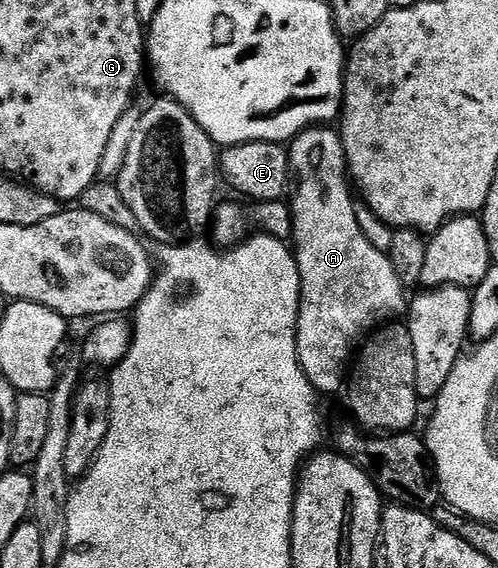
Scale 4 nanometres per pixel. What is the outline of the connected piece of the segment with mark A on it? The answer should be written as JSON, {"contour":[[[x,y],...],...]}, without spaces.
{"contour":[[[332,127],[304,129],[297,137],[292,138],[287,150],[292,213],[290,241],[294,246],[300,272],[300,314],[296,324],[296,350],[300,370],[316,388],[317,394],[336,393],[339,389],[341,392],[345,388],[350,362],[357,346],[377,327],[395,322],[399,318],[396,316],[405,312],[406,287],[398,279],[387,253],[372,246],[366,239],[364,230],[358,225],[358,219],[355,218],[357,202],[350,188],[350,174],[344,160],[339,132]]]}

